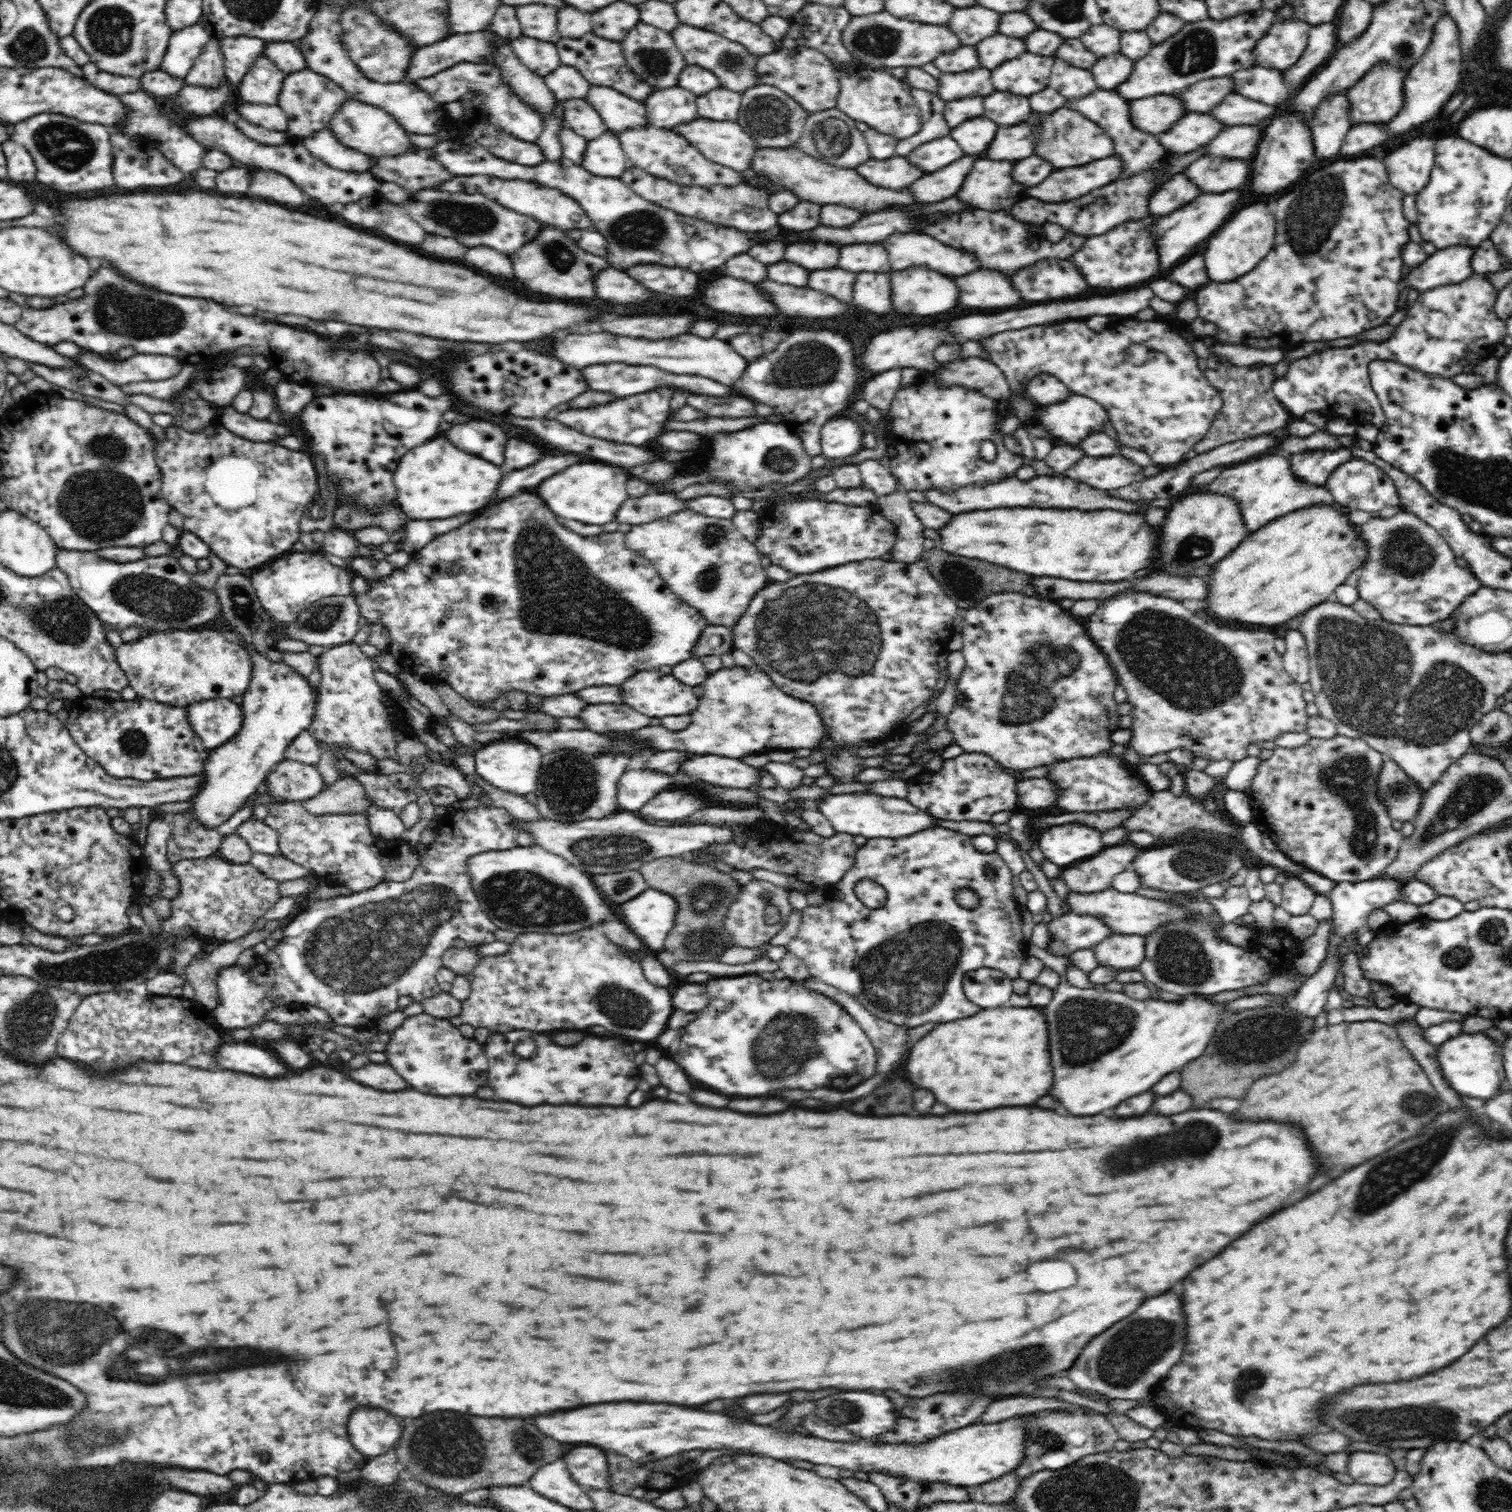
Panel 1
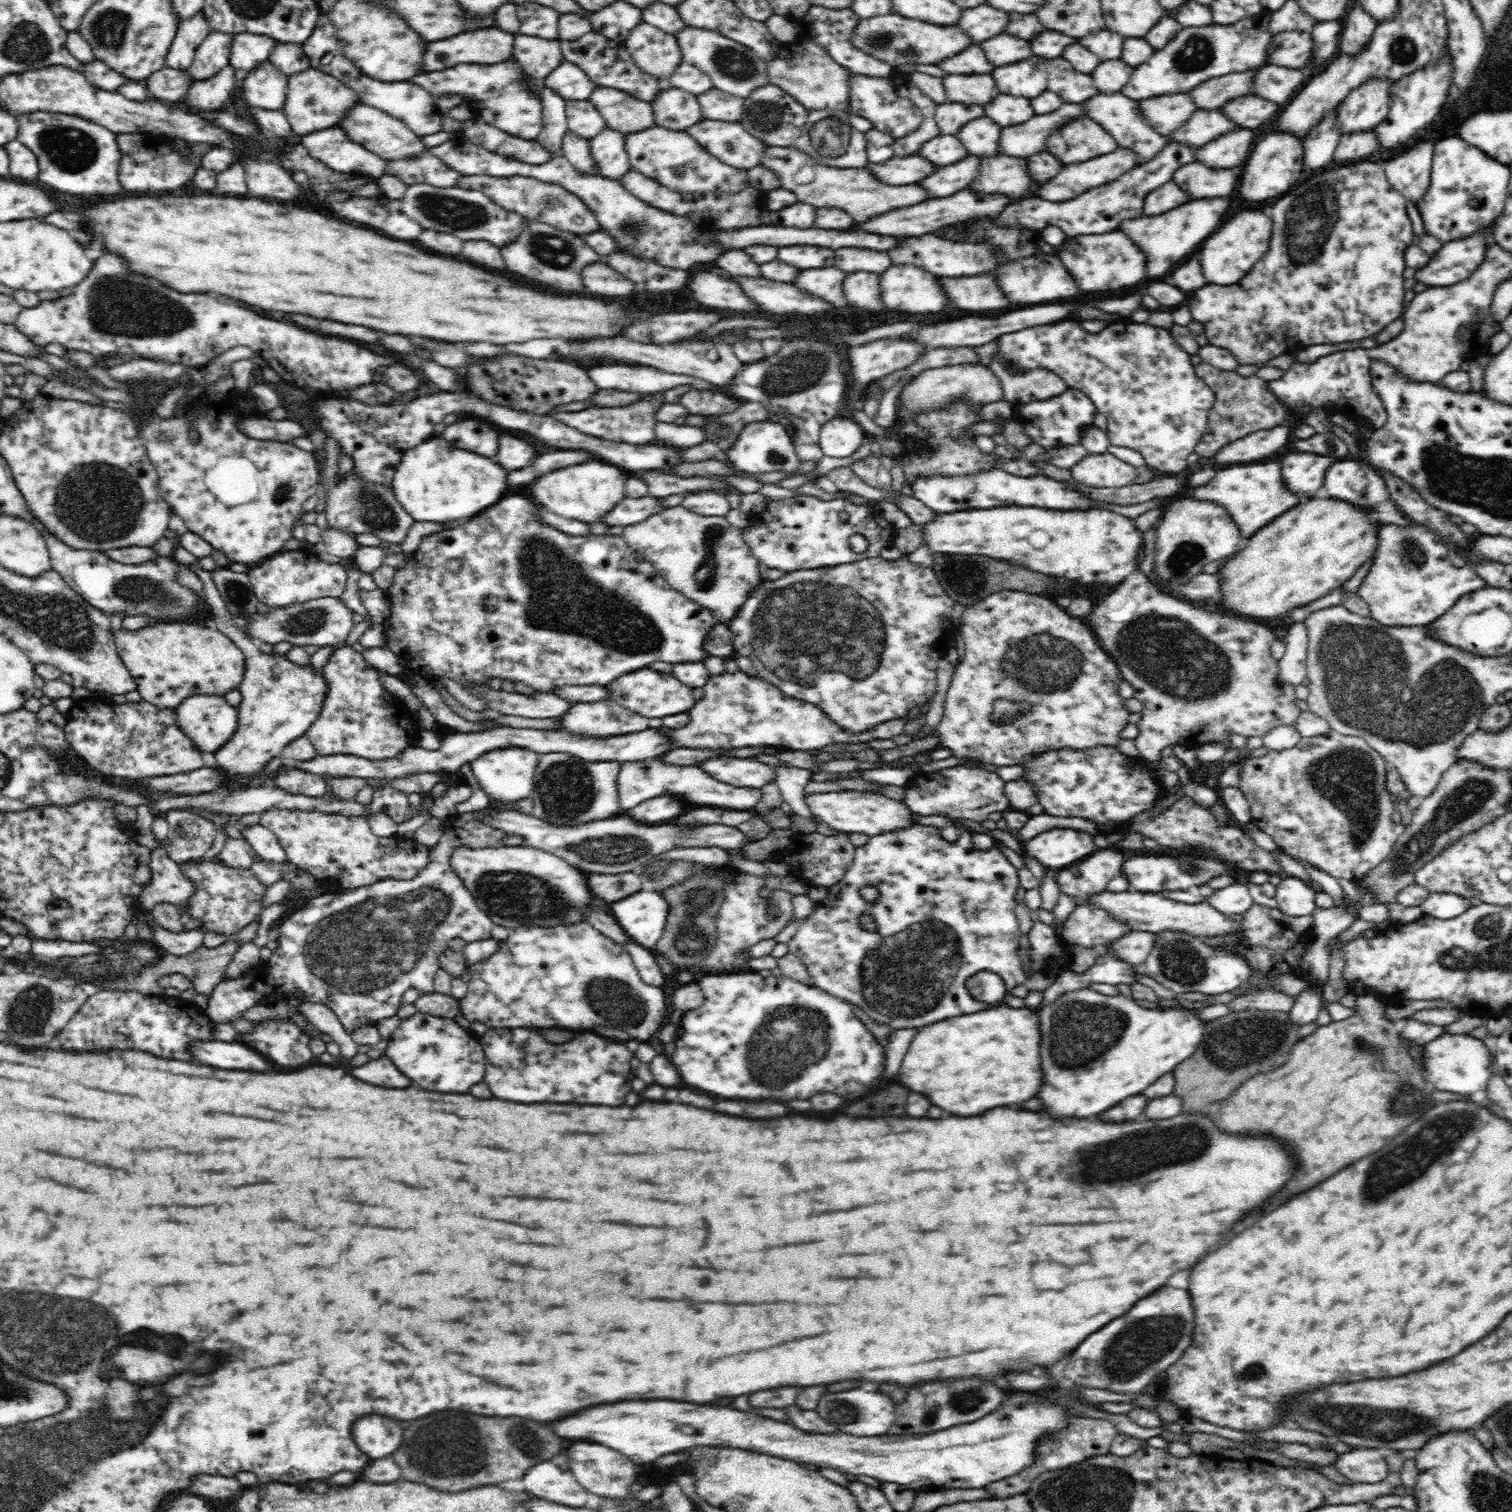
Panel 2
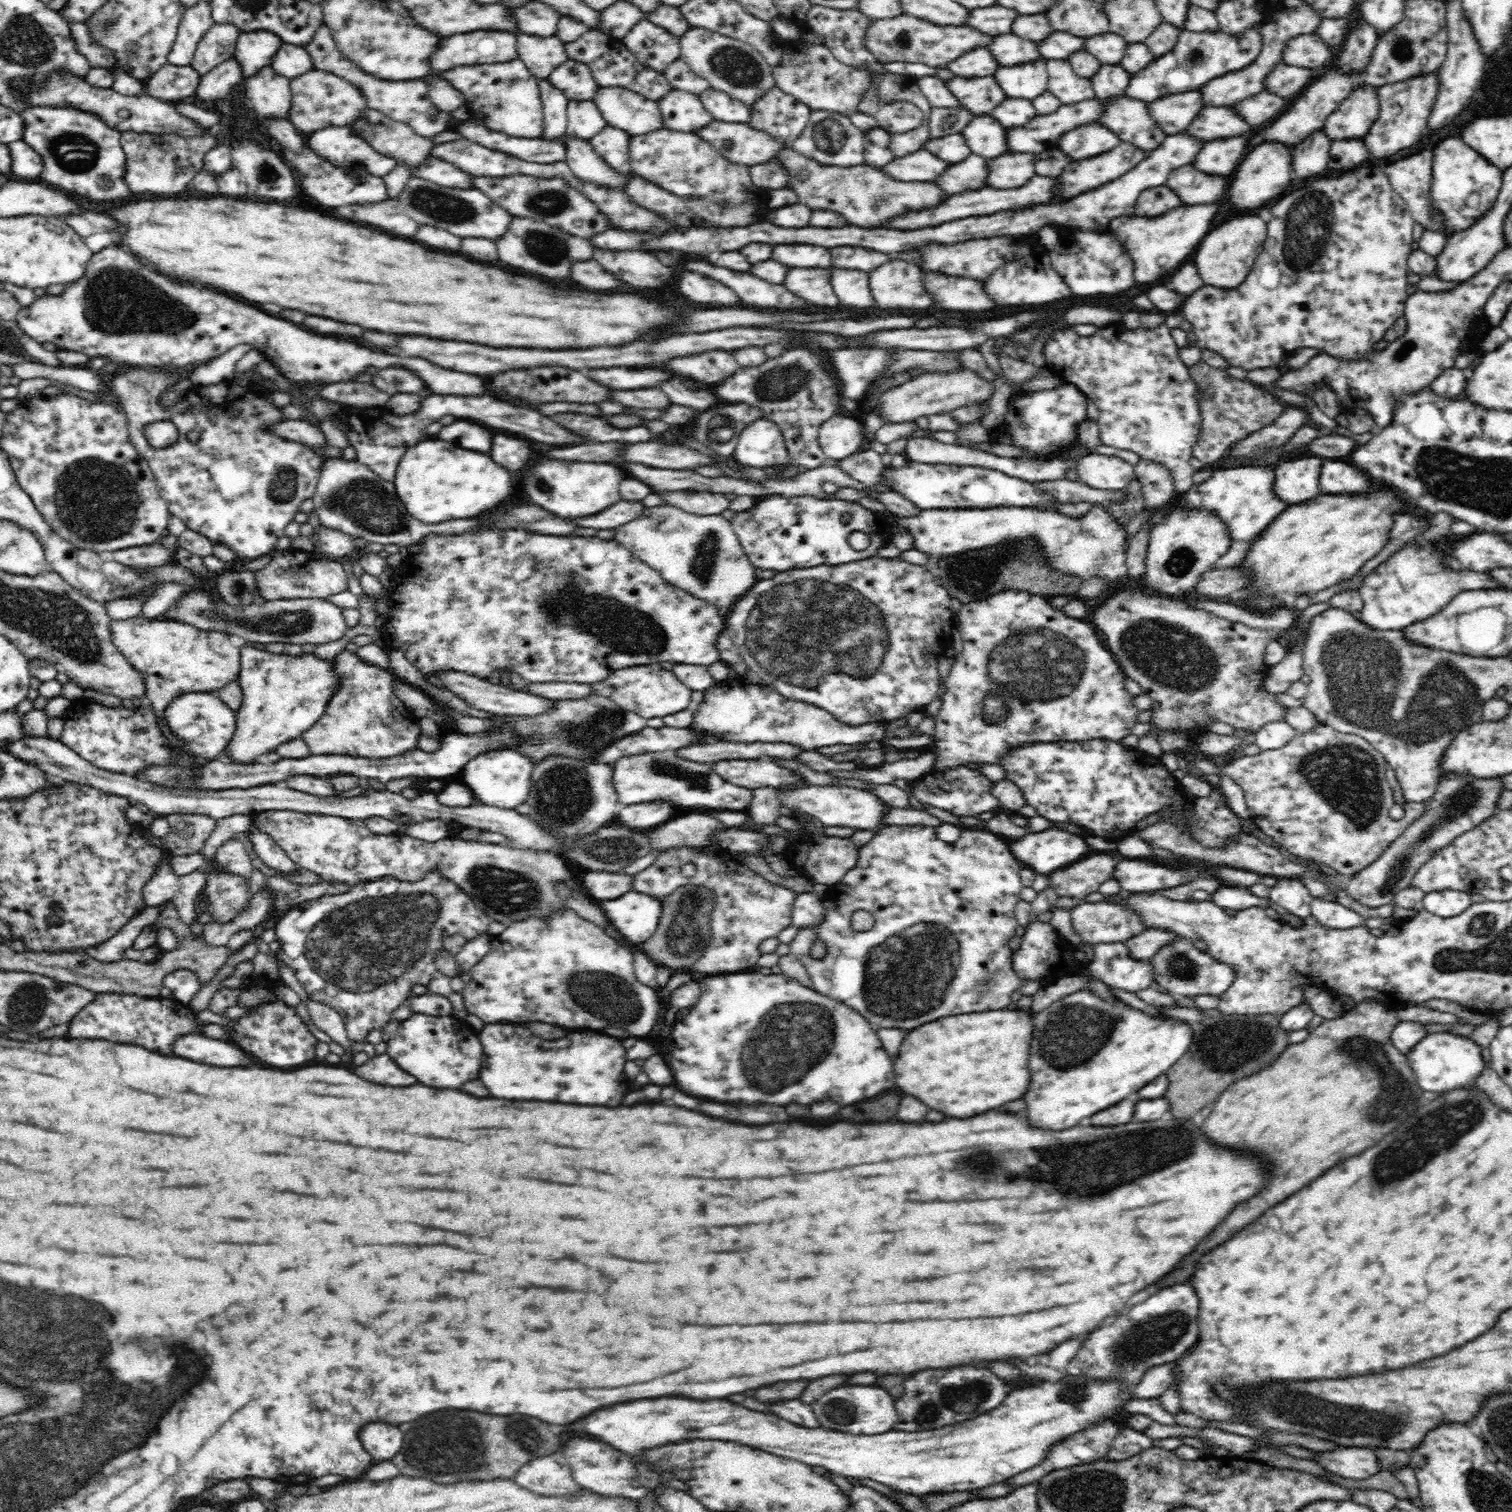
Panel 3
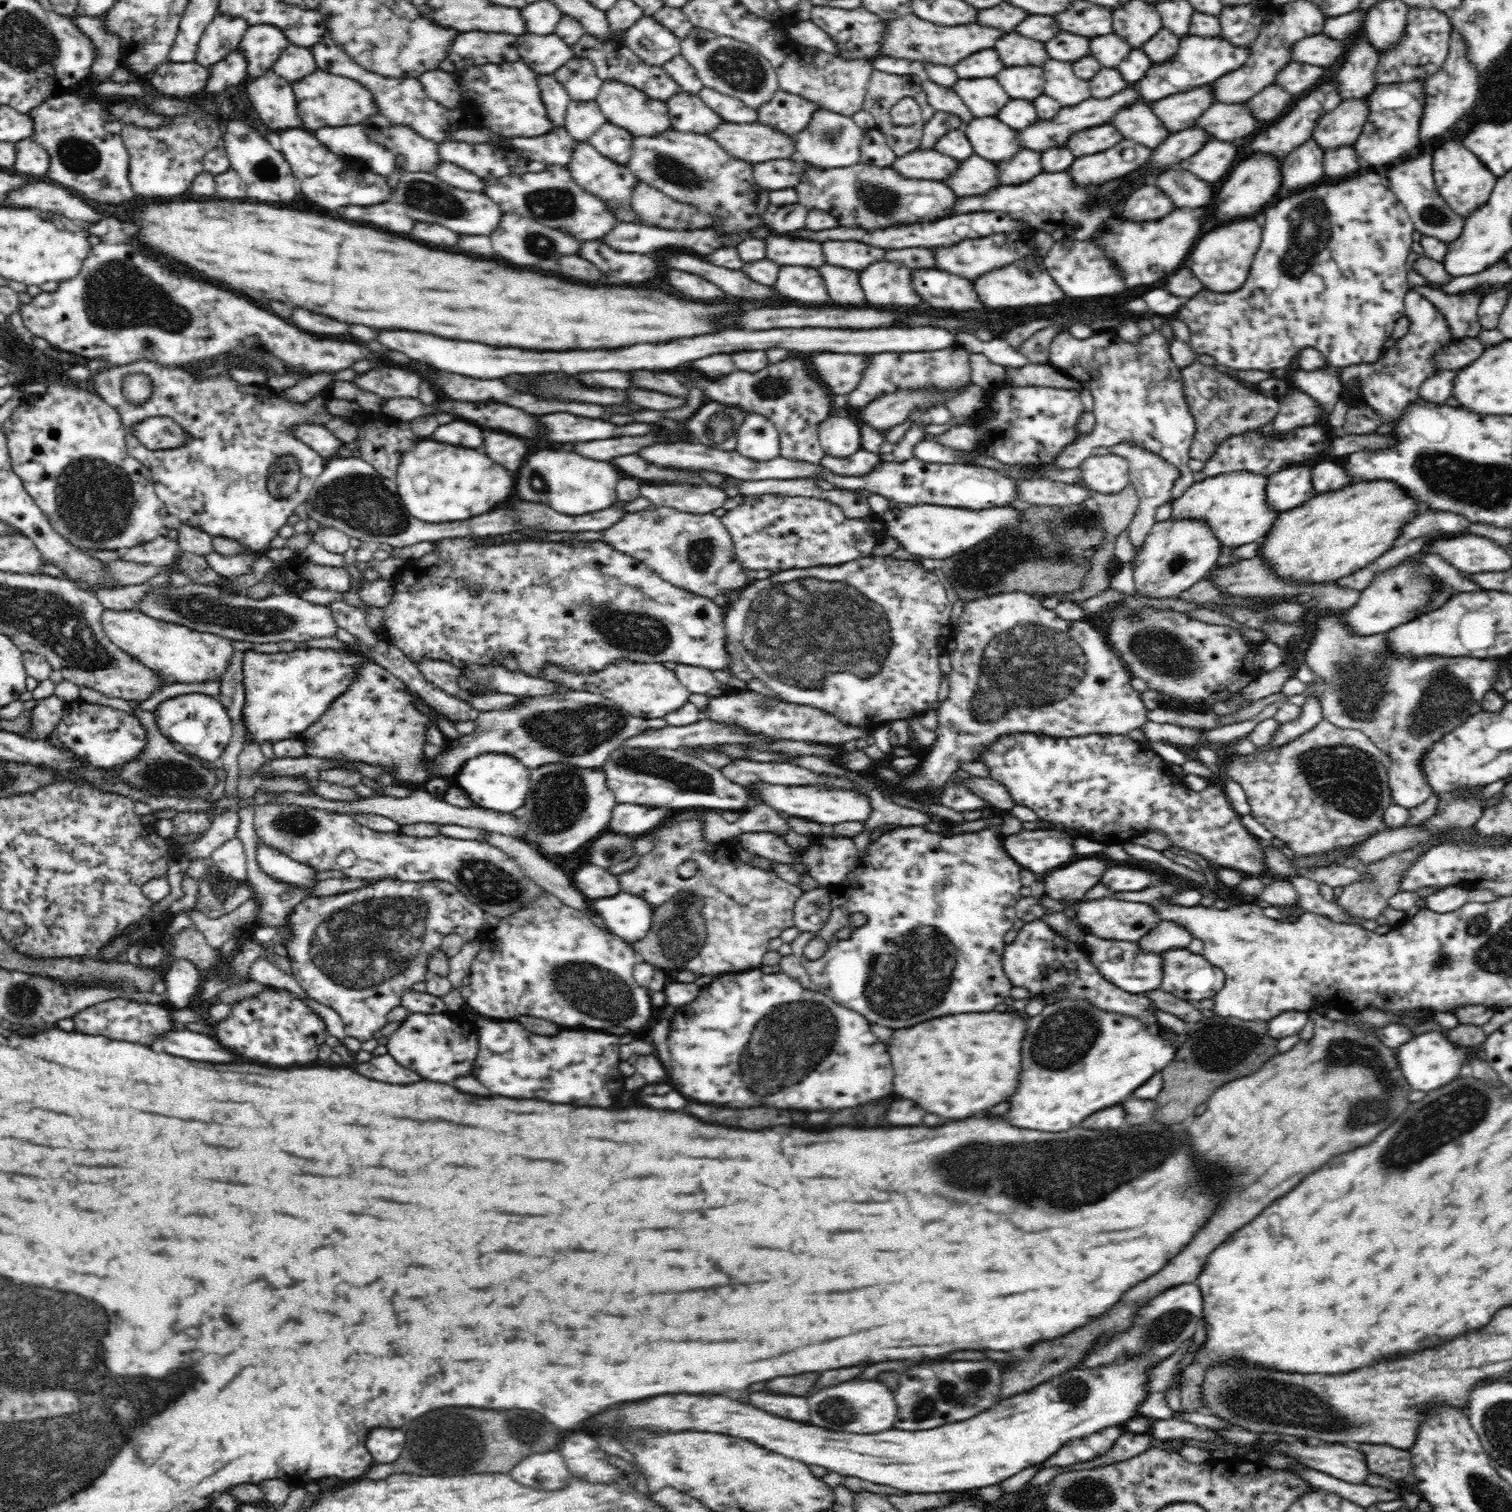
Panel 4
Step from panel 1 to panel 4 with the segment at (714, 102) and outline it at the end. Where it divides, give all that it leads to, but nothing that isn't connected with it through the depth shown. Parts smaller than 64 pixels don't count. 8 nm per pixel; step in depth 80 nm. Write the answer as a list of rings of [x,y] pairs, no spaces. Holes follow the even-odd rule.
[[[704,87],[697,95],[711,111],[720,115],[720,120],[726,123],[756,123],[756,109],[746,106],[740,99],[708,87]]]

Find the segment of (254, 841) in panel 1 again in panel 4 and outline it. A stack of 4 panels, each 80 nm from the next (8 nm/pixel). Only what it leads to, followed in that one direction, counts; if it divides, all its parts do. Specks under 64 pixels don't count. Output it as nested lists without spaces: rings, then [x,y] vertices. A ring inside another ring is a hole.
[[[256,842],[256,856],[260,868],[280,882],[294,886],[314,886],[314,868],[292,860],[287,854],[273,849],[263,842]]]

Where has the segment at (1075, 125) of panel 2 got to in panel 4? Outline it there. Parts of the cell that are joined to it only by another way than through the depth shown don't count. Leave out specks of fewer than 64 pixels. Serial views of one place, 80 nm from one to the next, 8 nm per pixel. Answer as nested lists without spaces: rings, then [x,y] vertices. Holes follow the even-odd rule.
[[[1110,123],[1104,124],[1104,126],[1094,126],[1090,130],[1080,132],[1074,138],[1068,138],[1070,140],[1068,148],[1074,150],[1072,155],[1084,156],[1090,154],[1090,152],[1098,154],[1098,152],[1106,150],[1108,146],[1114,146],[1114,144],[1118,144],[1122,140],[1120,132],[1114,126],[1110,126]]]

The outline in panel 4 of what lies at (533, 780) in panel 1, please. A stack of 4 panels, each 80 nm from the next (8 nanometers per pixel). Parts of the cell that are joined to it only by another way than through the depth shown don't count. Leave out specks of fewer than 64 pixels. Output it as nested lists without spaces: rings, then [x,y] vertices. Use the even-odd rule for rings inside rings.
[[[488,752],[466,760],[456,772],[457,786],[463,788],[475,805],[490,808],[497,812],[514,812],[524,801],[531,788],[531,769],[526,768],[519,758],[511,754]]]

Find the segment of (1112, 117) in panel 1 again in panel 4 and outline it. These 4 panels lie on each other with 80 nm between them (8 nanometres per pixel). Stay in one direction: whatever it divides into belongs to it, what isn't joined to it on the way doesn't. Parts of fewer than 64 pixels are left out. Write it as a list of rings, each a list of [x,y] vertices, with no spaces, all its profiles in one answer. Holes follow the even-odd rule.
[[[1146,104],[1126,106],[1108,123],[1116,126],[1124,139],[1134,140],[1151,149],[1160,146],[1169,135],[1168,130],[1162,126],[1162,122],[1158,122],[1158,118]]]

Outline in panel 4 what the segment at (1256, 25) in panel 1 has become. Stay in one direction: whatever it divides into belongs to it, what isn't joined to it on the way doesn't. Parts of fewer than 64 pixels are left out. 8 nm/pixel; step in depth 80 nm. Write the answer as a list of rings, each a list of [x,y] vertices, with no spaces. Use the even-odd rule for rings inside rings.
[[[1188,32],[1184,36],[1180,36],[1178,50],[1170,60],[1152,62],[1146,76],[1140,82],[1132,84],[1132,86],[1140,94],[1140,98],[1146,100],[1146,102],[1160,100],[1160,98],[1166,98],[1166,96],[1178,94],[1178,92],[1188,92],[1192,88],[1210,85],[1218,78],[1224,77],[1233,70],[1244,66],[1252,49],[1252,42],[1242,48],[1232,44],[1223,36],[1200,37]]]

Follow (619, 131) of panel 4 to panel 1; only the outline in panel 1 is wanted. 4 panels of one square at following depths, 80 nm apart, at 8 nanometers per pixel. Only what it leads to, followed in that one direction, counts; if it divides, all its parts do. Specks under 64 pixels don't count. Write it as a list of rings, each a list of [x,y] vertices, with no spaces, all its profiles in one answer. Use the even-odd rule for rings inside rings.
[[[610,129],[588,141],[580,162],[580,166],[592,175],[612,178],[620,178],[629,165],[616,133]]]

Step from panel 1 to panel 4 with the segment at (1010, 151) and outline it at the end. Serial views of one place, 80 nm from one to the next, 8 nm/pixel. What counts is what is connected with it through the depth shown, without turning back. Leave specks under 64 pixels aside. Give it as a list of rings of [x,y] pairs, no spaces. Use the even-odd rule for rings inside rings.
[[[1122,90],[1118,94],[1114,94],[1112,98],[1089,98],[1088,100],[1079,102],[1076,106],[1068,106],[1068,108],[1060,108],[1060,112],[1052,118],[1052,120],[1044,120],[1044,118],[1038,118],[1034,122],[1034,126],[1028,126],[1024,130],[1020,130],[1020,144],[1022,148],[1028,148],[1028,150],[1034,150],[1034,152],[1041,153],[1048,150],[1048,148],[1058,148],[1062,146],[1070,134],[1078,132],[1078,130],[1084,130],[1084,128],[1092,128],[1092,126],[1100,126],[1100,124],[1106,124],[1116,112],[1120,112],[1124,106],[1130,106],[1134,102],[1142,102],[1140,96],[1136,94],[1136,90]]]

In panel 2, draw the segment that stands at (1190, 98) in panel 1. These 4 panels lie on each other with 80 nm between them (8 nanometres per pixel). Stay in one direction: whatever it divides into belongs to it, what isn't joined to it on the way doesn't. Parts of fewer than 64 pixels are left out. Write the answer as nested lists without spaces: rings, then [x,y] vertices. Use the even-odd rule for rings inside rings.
[[[1252,69],[1212,78],[1197,85],[1196,90],[1190,90],[1190,94],[1192,94],[1192,100],[1196,102],[1196,108],[1217,110],[1224,102],[1232,98],[1250,95],[1254,76],[1254,69]]]

